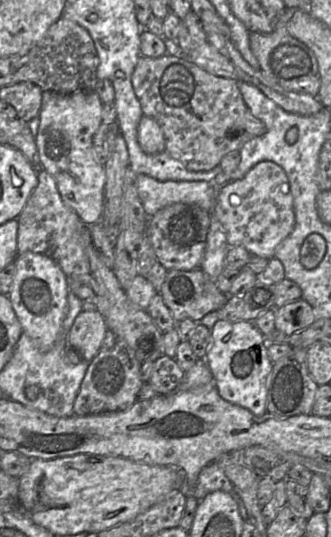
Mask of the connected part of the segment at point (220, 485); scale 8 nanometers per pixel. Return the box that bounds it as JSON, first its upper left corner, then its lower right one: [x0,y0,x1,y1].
[192,462,248,521]

